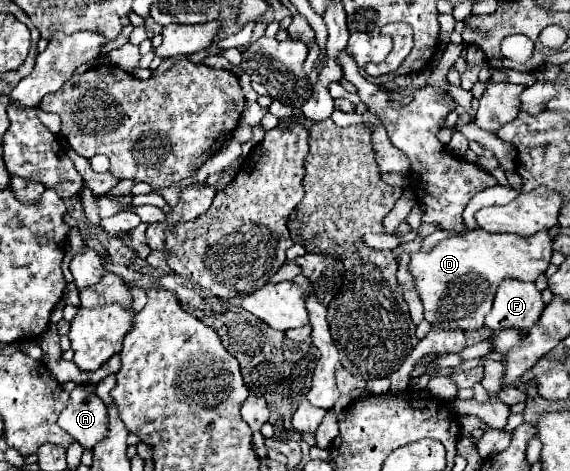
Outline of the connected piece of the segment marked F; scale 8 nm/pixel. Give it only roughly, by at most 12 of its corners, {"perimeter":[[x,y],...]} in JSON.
{"perimeter":[[506,278],[486,316],[490,330],[528,328],[540,318],[534,284]]}

